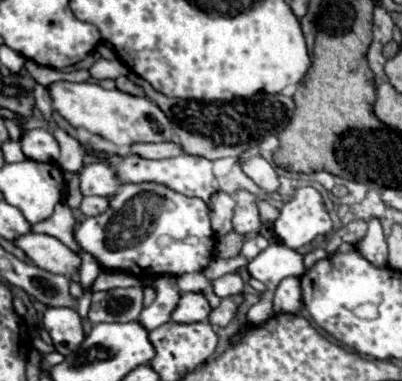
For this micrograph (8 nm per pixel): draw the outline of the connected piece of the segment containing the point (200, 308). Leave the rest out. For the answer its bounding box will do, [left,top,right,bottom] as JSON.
[172,292,210,322]

